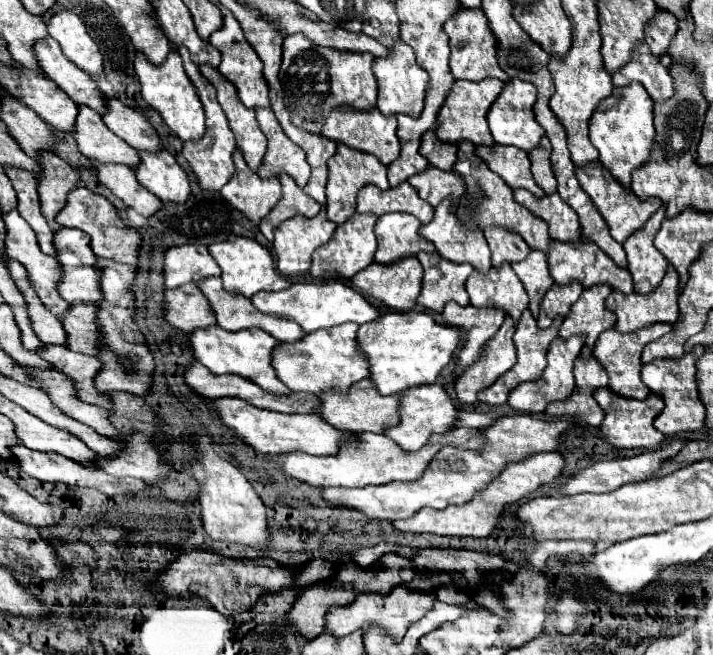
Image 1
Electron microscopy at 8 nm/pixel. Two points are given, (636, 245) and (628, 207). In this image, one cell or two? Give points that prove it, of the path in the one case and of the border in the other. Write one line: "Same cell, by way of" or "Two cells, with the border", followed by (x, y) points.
Two cells, with the border (623, 244), (630, 238), (630, 235), (637, 234), (639, 230), (642, 230), (646, 221), (649, 221), (651, 216), (663, 206)

